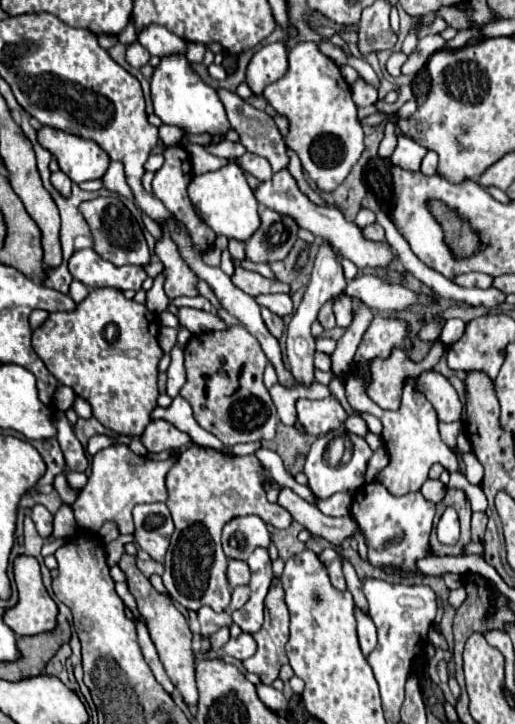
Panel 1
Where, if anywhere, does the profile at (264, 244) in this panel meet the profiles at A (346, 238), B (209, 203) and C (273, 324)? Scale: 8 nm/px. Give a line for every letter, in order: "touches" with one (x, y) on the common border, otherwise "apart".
A: touches (280, 213)
B: touches (259, 223)
C: apart

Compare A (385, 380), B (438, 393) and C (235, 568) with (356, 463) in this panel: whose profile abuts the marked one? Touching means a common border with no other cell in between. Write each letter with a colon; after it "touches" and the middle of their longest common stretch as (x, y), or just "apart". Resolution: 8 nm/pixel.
A: apart
B: apart
C: apart

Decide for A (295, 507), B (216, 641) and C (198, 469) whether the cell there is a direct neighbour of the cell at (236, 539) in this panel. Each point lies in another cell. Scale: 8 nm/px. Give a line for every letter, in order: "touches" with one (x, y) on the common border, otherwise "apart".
A: apart
B: apart
C: touches (228, 522)

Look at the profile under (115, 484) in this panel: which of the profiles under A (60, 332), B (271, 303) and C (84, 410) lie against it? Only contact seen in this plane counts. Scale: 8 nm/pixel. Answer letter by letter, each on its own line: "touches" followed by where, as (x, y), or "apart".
A: touches (134, 452)
B: apart
C: apart

